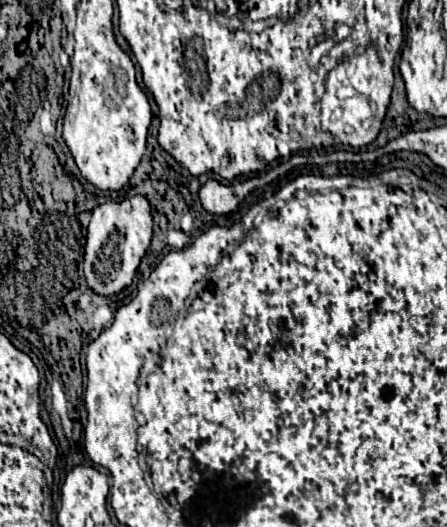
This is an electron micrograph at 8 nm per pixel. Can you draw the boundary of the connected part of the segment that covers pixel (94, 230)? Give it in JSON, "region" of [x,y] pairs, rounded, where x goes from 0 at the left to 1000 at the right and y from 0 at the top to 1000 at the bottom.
{"region":[[[298,370],[275,381],[244,381],[217,389],[195,431],[186,514],[195,541],[221,560],[253,560],[280,548],[311,507],[342,450],[338,385],[320,370]]]}

